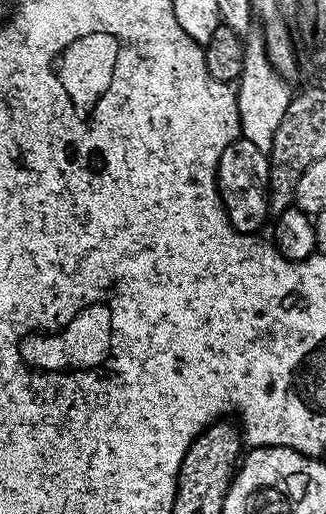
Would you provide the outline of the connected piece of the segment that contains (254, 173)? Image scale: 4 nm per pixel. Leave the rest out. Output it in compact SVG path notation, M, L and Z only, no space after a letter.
M243 138L235 139L222 153L216 170L216 188L220 190L220 200L228 220L232 222L232 228L241 235L255 235L261 229L264 222L267 224L270 219L268 210L268 156L264 154L253 141Z

